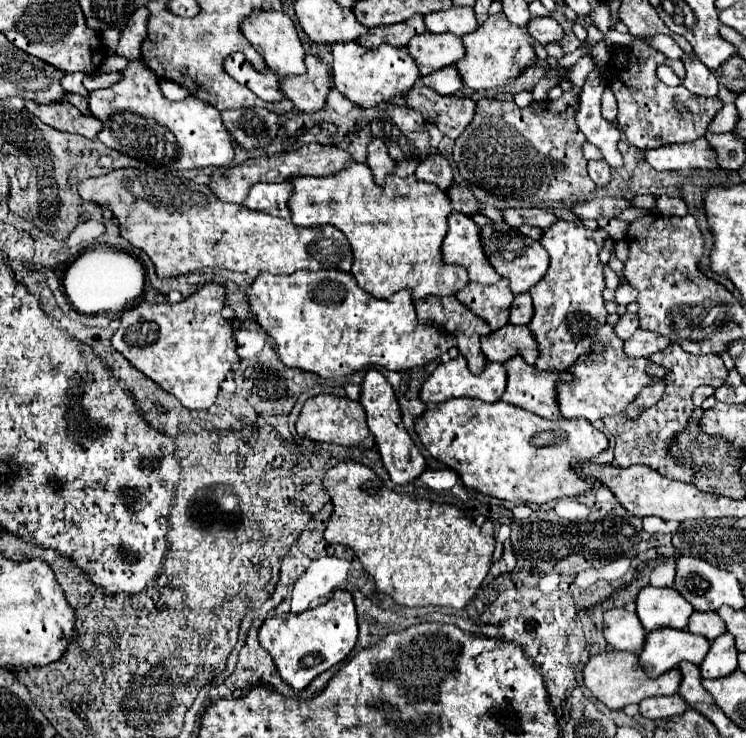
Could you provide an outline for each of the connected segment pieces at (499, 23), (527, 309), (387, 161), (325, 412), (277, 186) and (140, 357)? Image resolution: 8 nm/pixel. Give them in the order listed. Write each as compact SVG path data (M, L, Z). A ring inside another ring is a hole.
M504 12L496 16L488 16L482 26L478 26L470 34L464 34L462 44L466 52L464 52L464 58L456 62L456 70L464 86L472 90L488 90L488 88L506 86L510 80L518 78L526 68L530 68L536 58L530 46L528 30L520 26L512 26L512 22L508 22Z
M518 294L514 296L514 302L510 306L510 324L528 324L532 320L532 300L530 294Z
M372 138L370 140L366 164L372 170L374 182L380 184L380 186L384 186L384 174L394 172L394 160L388 156L388 150L386 150L384 142L380 142L380 138Z
M320 394L320 396L308 398L300 410L298 420L296 420L296 432L298 432L298 436L310 438L314 442L328 442L328 444L340 444L340 446L360 446L360 448L374 446L372 434L366 426L364 408L350 398L340 398L334 394Z
M258 182L250 188L244 206L250 210L266 212L276 218L290 218L288 198L292 192L290 182Z
M204 284L176 304L140 302L122 314L112 346L136 370L174 394L188 410L208 410L218 396L220 382L232 370L232 362L238 360L232 324L220 314L222 308L224 288L220 284Z

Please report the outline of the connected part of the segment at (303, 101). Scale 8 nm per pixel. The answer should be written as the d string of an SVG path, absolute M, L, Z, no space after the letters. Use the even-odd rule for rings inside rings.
M306 56L306 72L302 76L280 78L280 90L294 102L300 112L314 112L324 108L326 96L332 88L332 76L328 66L320 64L316 56Z

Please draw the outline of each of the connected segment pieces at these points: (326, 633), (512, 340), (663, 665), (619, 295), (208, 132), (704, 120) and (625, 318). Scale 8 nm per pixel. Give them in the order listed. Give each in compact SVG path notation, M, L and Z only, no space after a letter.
M336 590L334 596L322 606L316 606L316 608L306 610L302 614L290 614L288 612L288 614L268 618L258 632L258 640L260 640L260 646L272 656L280 678L290 688L304 690L318 674L322 674L328 668L332 668L334 664L342 662L350 654L350 650L354 648L354 644L358 640L358 624L356 624L356 608L354 608L352 594L348 590Z
M502 326L500 330L482 338L482 352L488 362L504 364L508 358L522 356L526 364L534 364L538 358L536 340L526 326Z
M660 628L646 634L644 648L638 660L644 672L656 678L676 668L678 662L682 660L700 664L708 650L710 650L710 642L698 634L676 628Z
M620 284L614 292L614 302L620 304L620 306L628 306L636 300L636 290L632 290L632 286L628 284Z
M130 60L128 66L122 70L120 80L114 86L90 92L90 96L88 96L90 114L94 118L98 118L104 126L100 130L100 134L96 134L96 138L102 144L106 144L108 148L120 150L146 164L164 166L168 170L228 166L234 158L234 142L232 142L232 136L228 134L228 130L224 130L224 126L222 126L220 112L214 106L210 106L208 102L204 102L192 94L180 102L172 102L162 94L158 82L160 82L160 78L152 70L148 70L148 66L144 66L142 60Z
M644 40L622 46L620 52L626 56L626 66L616 66L614 62L608 64L608 88L618 100L618 124L624 130L628 142L640 150L650 150L666 144L692 142L702 138L708 130L708 122L722 108L722 100L718 96L696 96L682 84L676 88L662 84L656 76L658 64L668 64L680 80L686 76L684 64L682 60L666 58L660 50L656 50Z
M624 312L616 326L614 326L614 334L620 338L620 340L628 340L632 336L632 332L638 330L638 322L636 322L636 314L630 314L630 312Z

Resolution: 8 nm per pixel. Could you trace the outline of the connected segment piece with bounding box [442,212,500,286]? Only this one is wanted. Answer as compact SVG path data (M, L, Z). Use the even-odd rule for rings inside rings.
M450 212L448 216L448 234L442 242L442 262L464 266L468 278L484 286L500 280L496 270L488 266L488 258L484 258L480 228L460 212Z

